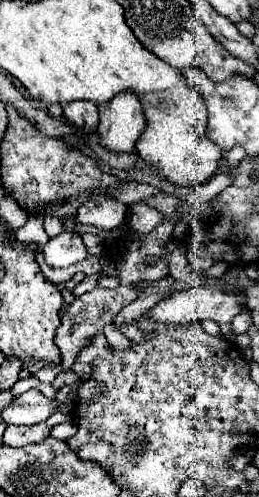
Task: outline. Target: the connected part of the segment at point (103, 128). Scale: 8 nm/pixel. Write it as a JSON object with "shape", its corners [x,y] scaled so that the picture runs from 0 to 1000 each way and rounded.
{"shape":[[[467,187],[382,211],[382,235],[382,292],[436,308],[506,308],[560,252],[537,195],[521,187]]]}

